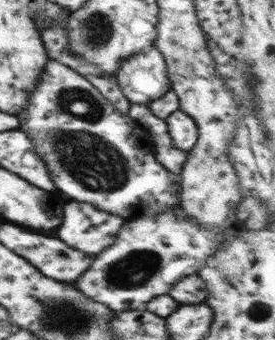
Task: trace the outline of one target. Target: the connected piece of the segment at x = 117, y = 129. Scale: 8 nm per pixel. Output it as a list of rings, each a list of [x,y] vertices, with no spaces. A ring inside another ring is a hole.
[[[48,59],[41,75],[28,97],[28,106],[16,116],[20,123],[18,129],[27,134],[32,150],[43,158],[57,191],[68,195],[69,199],[120,215],[129,222],[179,206],[179,196],[174,193],[180,189],[170,186],[171,173],[157,161],[152,139],[138,121],[115,111],[110,101],[85,76],[56,59]]]

